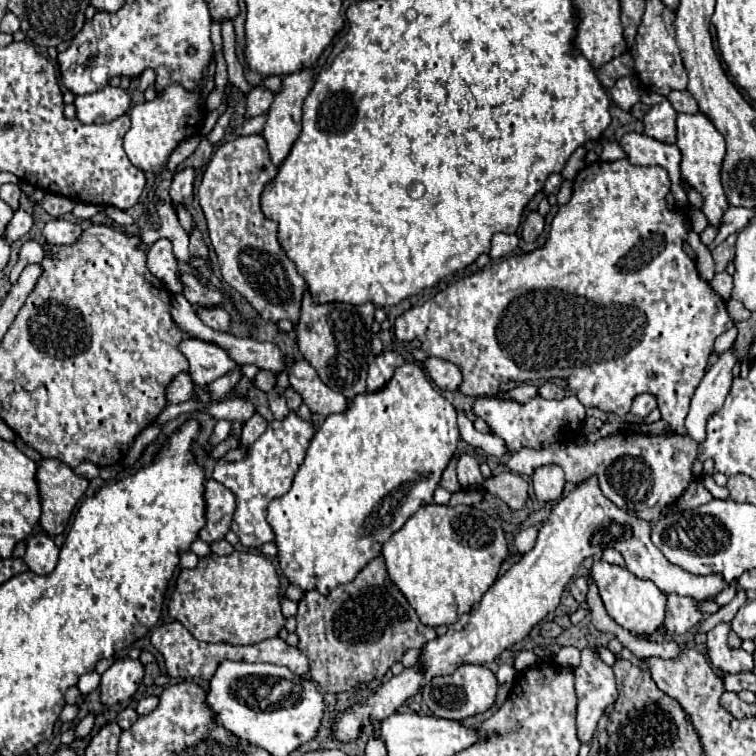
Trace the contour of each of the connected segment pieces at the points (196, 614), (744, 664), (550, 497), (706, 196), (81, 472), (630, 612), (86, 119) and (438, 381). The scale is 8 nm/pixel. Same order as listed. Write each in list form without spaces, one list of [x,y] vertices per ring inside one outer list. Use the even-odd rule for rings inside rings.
[[[231,552],[227,556],[209,554],[199,558],[193,570],[181,570],[175,590],[169,598],[167,612],[173,620],[181,622],[201,642],[231,642],[231,644],[255,644],[267,638],[275,638],[285,626],[285,616],[279,604],[279,576],[271,560],[253,552]]]
[[[717,624],[713,630],[707,632],[707,656],[713,668],[729,674],[751,672],[753,670],[753,656],[745,650],[731,650],[727,646],[729,624]]]
[[[555,464],[541,466],[541,468],[537,468],[533,472],[531,480],[533,480],[537,500],[541,500],[541,502],[557,502],[561,498],[565,478],[563,478],[563,470],[559,466],[555,466]]]
[[[679,114],[677,116],[677,146],[681,150],[681,178],[691,184],[703,196],[703,214],[707,216],[709,226],[721,228],[723,212],[729,208],[721,186],[721,162],[725,158],[725,140],[711,124],[711,120],[703,114]]]
[[[83,462],[83,464],[75,466],[73,472],[75,472],[77,476],[81,476],[81,478],[87,478],[87,480],[93,480],[93,478],[99,476],[99,468],[97,468],[95,464],[91,464],[91,462]]]
[[[603,560],[595,562],[591,568],[591,576],[595,578],[597,586],[599,586],[599,594],[603,598],[603,604],[609,612],[609,616],[623,626],[625,630],[629,630],[635,636],[643,636],[643,634],[655,634],[661,626],[663,626],[663,618],[665,618],[665,602],[667,596],[651,582],[651,580],[643,580],[637,578],[635,574],[631,574],[627,568],[621,566],[611,566]]]
[[[105,86],[99,92],[75,96],[73,106],[75,106],[77,118],[83,124],[105,124],[127,114],[129,102],[131,100],[129,100],[127,90]]]
[[[427,358],[423,362],[429,378],[433,380],[435,386],[439,386],[441,390],[457,390],[459,388],[459,382],[461,382],[461,374],[459,374],[459,368],[443,358]]]

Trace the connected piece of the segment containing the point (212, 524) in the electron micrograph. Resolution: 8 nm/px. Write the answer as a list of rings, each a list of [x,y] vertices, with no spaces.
[[[209,478],[205,482],[205,526],[199,530],[199,538],[207,544],[221,540],[231,526],[235,508],[235,494],[217,480]]]

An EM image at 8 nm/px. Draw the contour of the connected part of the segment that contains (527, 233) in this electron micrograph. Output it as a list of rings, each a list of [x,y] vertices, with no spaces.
[[[529,212],[527,218],[525,218],[525,224],[523,224],[523,240],[525,242],[535,242],[537,236],[543,232],[543,226],[545,226],[545,220],[539,212]]]

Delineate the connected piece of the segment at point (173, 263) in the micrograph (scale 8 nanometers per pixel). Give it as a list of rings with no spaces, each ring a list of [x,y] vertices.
[[[159,238],[147,252],[147,268],[149,272],[159,278],[171,292],[181,292],[183,284],[179,282],[179,268],[177,260],[171,252],[171,242]]]

